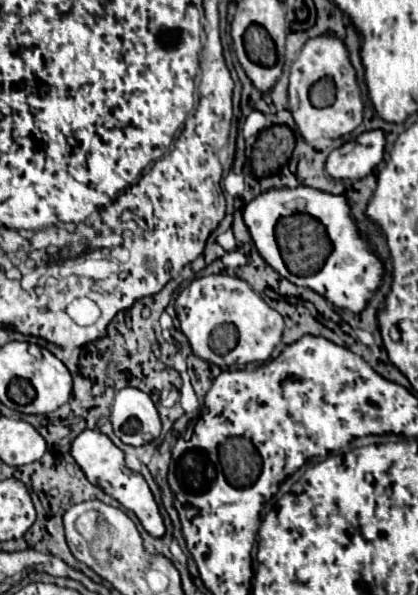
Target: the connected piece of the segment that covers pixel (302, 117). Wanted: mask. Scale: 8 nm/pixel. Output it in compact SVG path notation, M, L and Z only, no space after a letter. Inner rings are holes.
M321 35L321 37L317 37L317 39L309 39L309 41L305 43L305 47L303 47L303 49L301 49L301 53L299 53L299 57L297 57L297 59L293 61L293 65L291 65L291 75L289 75L289 111L291 111L291 115L293 115L295 123L297 123L297 129L299 129L299 133L301 133L301 135L303 135L303 139L305 139L305 141L309 141L309 143L311 143L311 141L315 141L315 139L319 139L319 137L327 137L327 139L339 139L339 137L343 137L343 135L349 135L349 133L353 133L353 131L355 131L355 129L361 125L361 121L363 121L363 101L361 101L361 91L359 91L359 87L357 87L357 81L355 81L355 69L351 67L351 61L349 61L349 55L347 55L347 47L345 47L345 43L341 43L341 39L337 39L337 37L333 37L333 35ZM321 77L331 77L331 79L335 81L335 85L337 85L337 99L335 99L335 103L333 103L333 91L331 91L331 89L325 89L325 87L323 87L323 83L317 83ZM311 85L313 85L313 87L317 87L317 89L315 89L315 95L317 95L317 97L315 97L315 101L313 101L313 105L315 105L317 109L315 109L315 107L309 103L309 87L311 87Z

